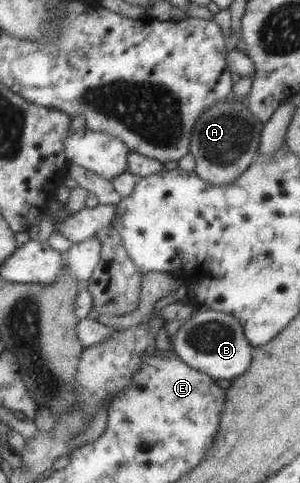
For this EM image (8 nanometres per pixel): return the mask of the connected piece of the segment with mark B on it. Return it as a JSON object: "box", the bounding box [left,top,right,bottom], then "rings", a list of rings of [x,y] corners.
{"box":[168,310,252,381],"rings":[[[196,310],[197,314],[187,318],[180,328],[176,330],[176,334],[168,341],[173,346],[173,352],[184,364],[194,368],[197,372],[202,372],[212,379],[222,379],[232,381],[238,376],[244,375],[251,366],[251,350],[252,345],[246,340],[243,334],[242,325],[238,319],[232,317],[230,314],[225,314],[217,311],[202,311]]]}

